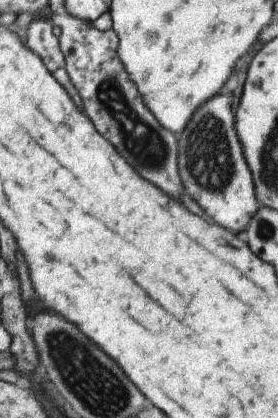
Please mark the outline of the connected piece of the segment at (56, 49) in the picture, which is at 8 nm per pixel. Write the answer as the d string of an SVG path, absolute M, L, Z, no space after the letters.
M37 19L37 21L31 21L27 28L27 47L31 47L45 61L47 69L51 69L55 79L67 89L67 93L71 93L75 103L81 105L79 95L75 93L75 87L71 85L71 81L67 77L66 61L61 51L60 40L52 32L52 22Z

